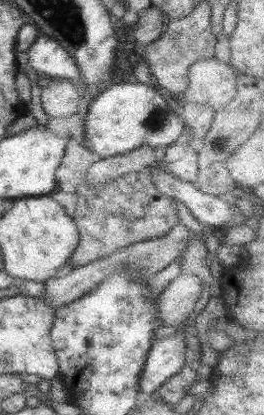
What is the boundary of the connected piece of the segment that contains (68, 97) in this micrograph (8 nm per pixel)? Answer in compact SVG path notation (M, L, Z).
M69 80L52 81L41 90L41 106L46 117L60 118L77 113L80 94Z

